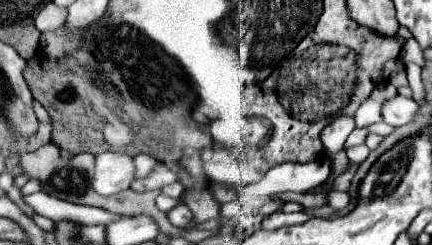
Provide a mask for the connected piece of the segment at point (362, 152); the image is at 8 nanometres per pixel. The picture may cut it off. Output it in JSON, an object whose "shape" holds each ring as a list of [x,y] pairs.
{"shape":[[[356,145],[356,147],[350,147],[350,149],[346,151],[350,163],[360,163],[360,161],[364,161],[364,159],[368,157],[368,153],[370,153],[370,149],[368,149],[366,145]]]}

